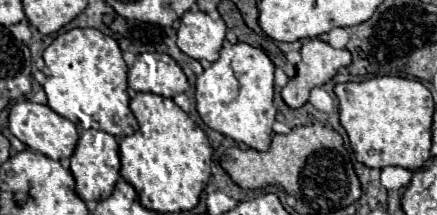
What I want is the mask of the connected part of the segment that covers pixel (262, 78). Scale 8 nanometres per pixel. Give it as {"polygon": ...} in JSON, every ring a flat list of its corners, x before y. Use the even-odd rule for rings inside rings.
{"polygon":[[226,42,220,50,220,58,198,76,196,106,200,118,212,130,236,142,244,142,254,150,268,150,276,116,272,60,264,54,264,50,250,44]]}

